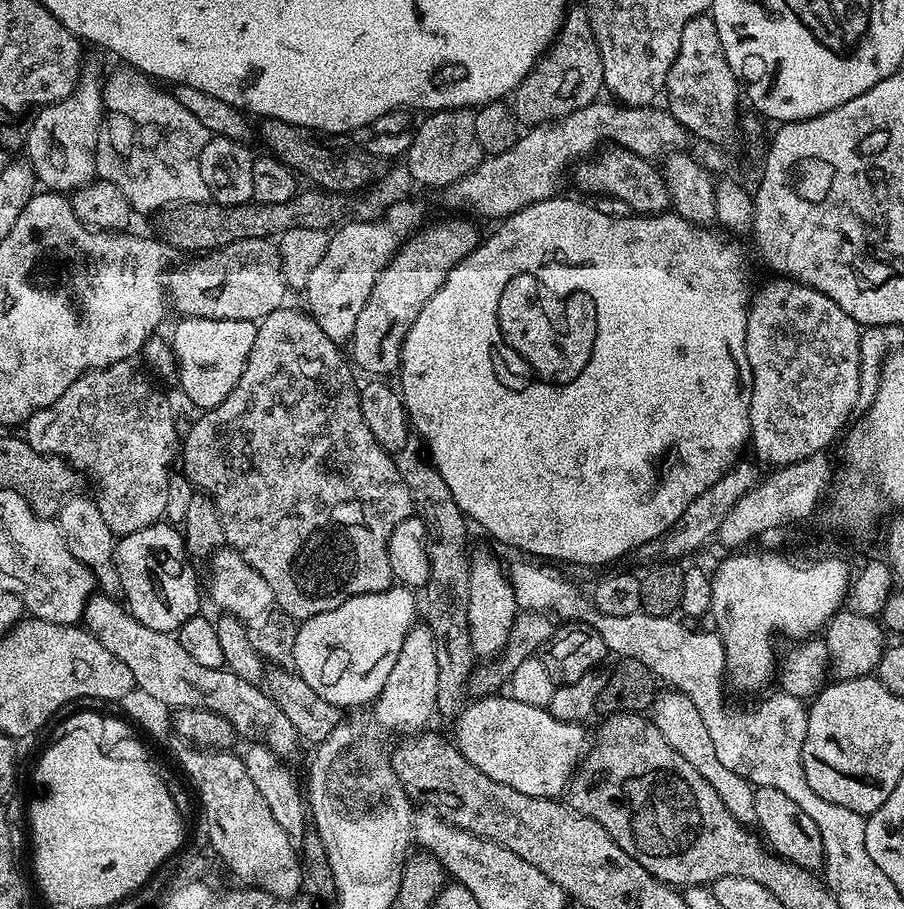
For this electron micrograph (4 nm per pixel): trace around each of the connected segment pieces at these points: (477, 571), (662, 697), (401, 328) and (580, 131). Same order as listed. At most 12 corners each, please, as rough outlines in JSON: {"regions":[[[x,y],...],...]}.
{"regions":[[[471,557],[470,642],[499,657],[518,609],[506,568]],[[664,690],[658,734],[714,786],[738,823],[756,819],[753,785],[722,766],[694,702]],[[468,220],[409,236],[378,274],[350,337],[369,377],[448,272],[482,242]],[[587,104],[474,166],[489,221],[553,199],[601,146],[683,149],[663,107]]]}

